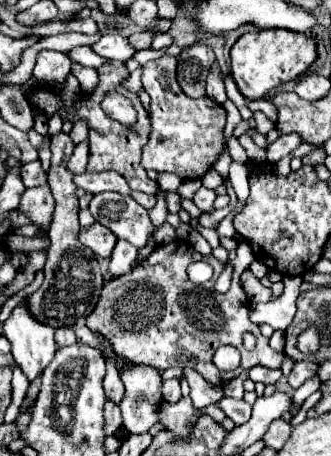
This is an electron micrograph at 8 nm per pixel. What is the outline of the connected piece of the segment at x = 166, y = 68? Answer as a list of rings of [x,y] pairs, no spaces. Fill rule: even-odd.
[[[162,56],[160,60],[150,60],[142,68],[142,84],[150,96],[150,120],[152,132],[150,140],[142,152],[142,166],[156,172],[174,172],[182,180],[196,180],[206,174],[206,170],[224,152],[224,124],[226,110],[204,98],[188,98],[176,80],[176,58]]]

